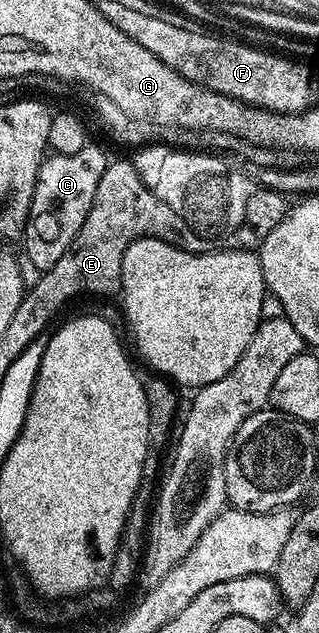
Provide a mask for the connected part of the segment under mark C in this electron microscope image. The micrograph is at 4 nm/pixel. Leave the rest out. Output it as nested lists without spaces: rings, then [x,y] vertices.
[[[87,144],[74,154],[50,153],[41,163],[23,235],[23,254],[30,257],[42,272],[52,268],[67,252],[67,248],[71,248],[79,228],[83,228],[87,220],[87,212],[91,212],[95,188],[99,188],[99,180],[109,163],[110,159],[105,158],[104,152],[93,144]]]

